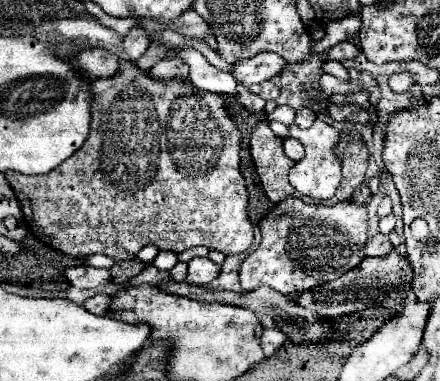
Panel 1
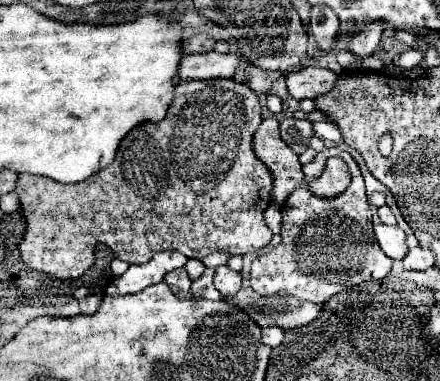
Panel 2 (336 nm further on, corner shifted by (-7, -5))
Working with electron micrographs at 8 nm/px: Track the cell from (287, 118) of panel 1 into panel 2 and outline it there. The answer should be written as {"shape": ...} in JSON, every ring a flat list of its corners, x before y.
{"shape":[[317,121,317,123,311,123,313,125,313,133,327,139,327,141,343,141,341,135,339,135,339,129,333,125,333,123,327,123,327,121]]}

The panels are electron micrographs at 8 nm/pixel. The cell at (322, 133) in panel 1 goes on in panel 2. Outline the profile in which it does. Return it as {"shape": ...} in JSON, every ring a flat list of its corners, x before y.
{"shape":[[327,147,317,153,315,159,303,165,303,173,309,181,317,179,323,171,327,157,339,155,347,161,347,167,353,175,355,185,349,185,345,193,333,199,321,199,309,193,305,187,295,189,281,207,283,223,281,223,281,243,271,251,261,255,251,265,251,287,259,295,275,295,277,291,293,293,305,301,325,303,335,293,363,281,383,279,391,271,391,259,379,249,375,241,373,223,371,223,371,203,365,195,365,185,359,181,361,171,355,159,347,151,339,151,337,147]]}

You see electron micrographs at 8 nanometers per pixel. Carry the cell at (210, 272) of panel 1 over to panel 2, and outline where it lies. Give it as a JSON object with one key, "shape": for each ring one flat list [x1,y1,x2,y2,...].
{"shape":[[227,265,217,267,215,287,217,287,217,291,219,291,223,297,235,295,235,293,241,289,241,273,231,271]]}

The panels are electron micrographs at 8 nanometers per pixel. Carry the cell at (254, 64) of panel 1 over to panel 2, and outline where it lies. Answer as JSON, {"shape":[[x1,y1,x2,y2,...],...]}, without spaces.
{"shape":[[305,67,285,75,287,91,293,99,313,99,317,95,329,93,335,87,335,73,321,67]]}

